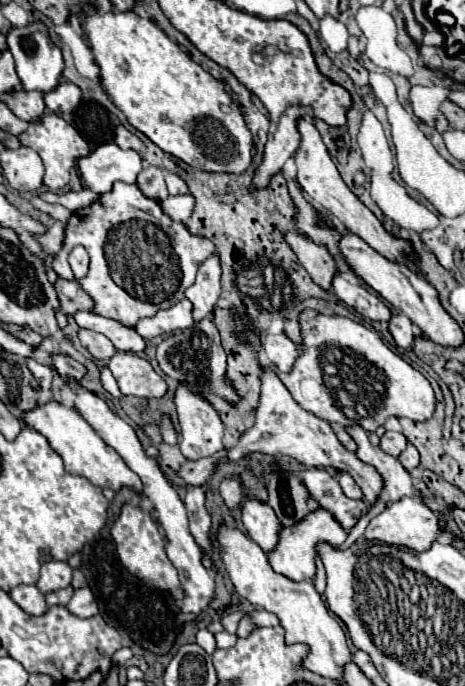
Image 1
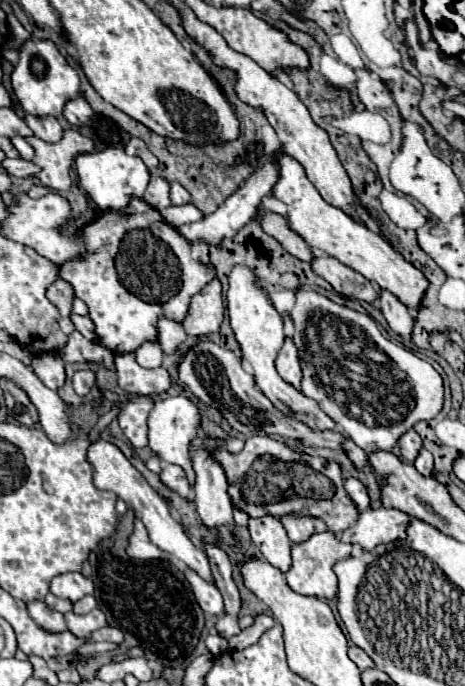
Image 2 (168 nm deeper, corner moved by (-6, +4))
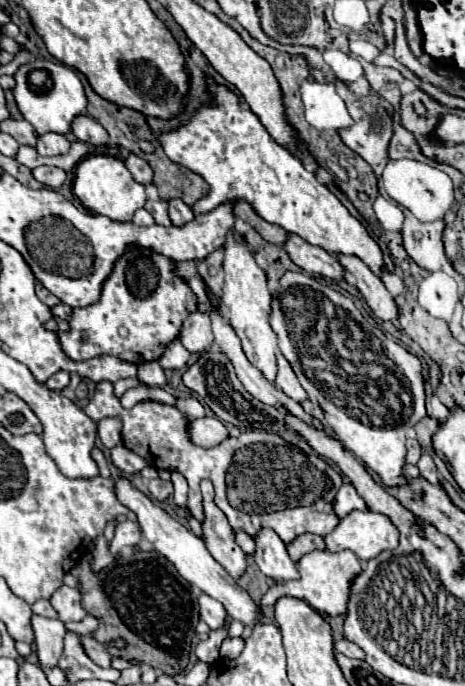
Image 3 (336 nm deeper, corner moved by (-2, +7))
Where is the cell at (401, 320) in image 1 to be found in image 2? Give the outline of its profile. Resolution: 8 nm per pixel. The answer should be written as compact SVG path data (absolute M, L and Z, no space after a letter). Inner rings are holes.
M380 290L378 304L388 326L408 342L414 326L414 318L410 316L410 310L402 302L398 302L398 298L394 298L394 294L390 294L388 290Z

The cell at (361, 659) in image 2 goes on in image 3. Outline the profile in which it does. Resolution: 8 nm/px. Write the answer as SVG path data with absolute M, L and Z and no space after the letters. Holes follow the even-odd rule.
M346 639L338 641L338 643L334 645L334 649L336 649L336 653L342 653L342 655L346 655L346 657L354 657L354 659L364 659L364 657L366 657L366 653L364 653L356 643L346 641Z

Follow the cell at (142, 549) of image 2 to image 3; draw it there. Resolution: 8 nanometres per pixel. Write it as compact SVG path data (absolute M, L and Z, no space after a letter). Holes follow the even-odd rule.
M126 519L124 523L118 523L116 527L116 535L114 539L110 541L110 551L114 555L120 555L124 547L134 547L142 541L142 533L140 533L140 527L136 521L130 521Z

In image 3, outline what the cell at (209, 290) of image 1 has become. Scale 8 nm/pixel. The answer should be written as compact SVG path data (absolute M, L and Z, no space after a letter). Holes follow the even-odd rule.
M192 311L180 331L182 345L190 353L204 353L214 343L214 335L210 331L210 315L202 315L202 311Z

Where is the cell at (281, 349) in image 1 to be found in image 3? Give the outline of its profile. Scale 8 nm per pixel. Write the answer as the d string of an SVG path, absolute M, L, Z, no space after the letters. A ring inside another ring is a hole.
M278 353L278 377L276 377L276 385L278 385L288 397L292 397L294 401L302 401L302 399L308 397L306 391L302 389L300 381L298 381L298 377L296 377L296 373L292 371L290 363L286 361L286 357L284 357L282 353Z

